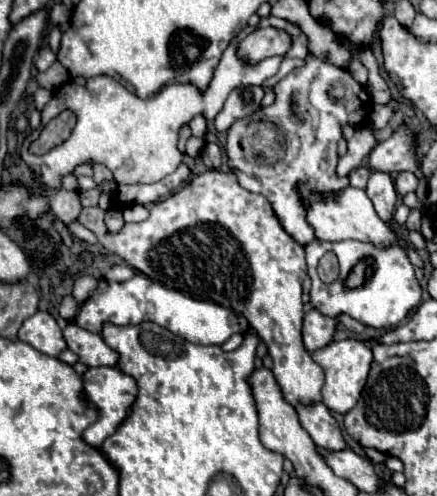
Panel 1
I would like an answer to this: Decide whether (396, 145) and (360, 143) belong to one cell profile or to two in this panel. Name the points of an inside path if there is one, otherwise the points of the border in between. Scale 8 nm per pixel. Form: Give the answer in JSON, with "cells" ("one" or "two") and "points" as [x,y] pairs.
{"cells":"two","points":[[348,177],[355,168],[359,168],[359,166],[366,162],[371,150],[378,143]]}

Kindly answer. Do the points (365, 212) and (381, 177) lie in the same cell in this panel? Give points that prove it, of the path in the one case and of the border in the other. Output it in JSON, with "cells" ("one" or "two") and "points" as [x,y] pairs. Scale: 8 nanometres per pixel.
{"cells":"two","points":[[366,190],[367,196],[373,202],[379,218],[383,222],[390,224]]}

